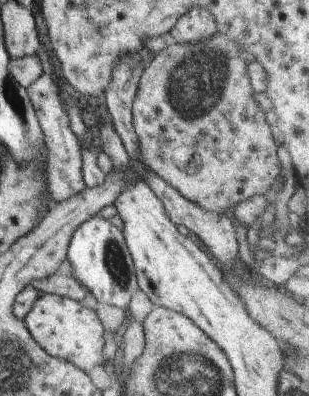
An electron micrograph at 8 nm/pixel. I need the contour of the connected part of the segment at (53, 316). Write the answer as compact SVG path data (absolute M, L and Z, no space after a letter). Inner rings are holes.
M40 292L22 322L31 338L48 356L66 360L84 373L98 364L103 364L102 324L98 322L93 310L83 306L82 302L70 300L66 296Z

